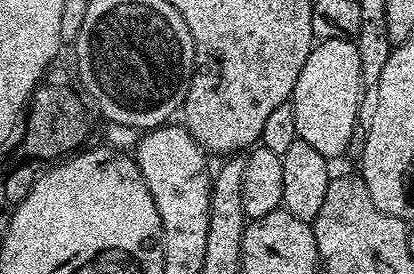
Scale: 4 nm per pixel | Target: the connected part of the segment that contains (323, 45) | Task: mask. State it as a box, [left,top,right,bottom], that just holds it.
[291,39,363,159]

